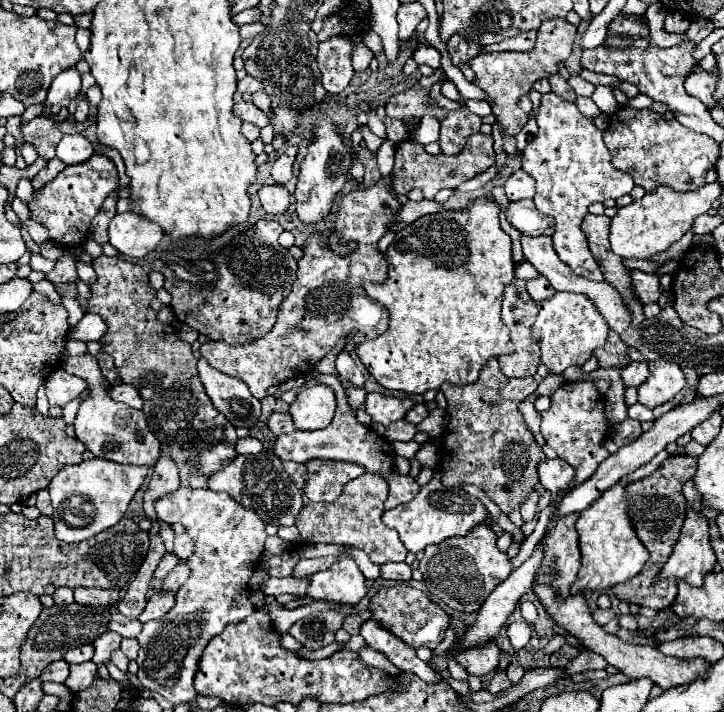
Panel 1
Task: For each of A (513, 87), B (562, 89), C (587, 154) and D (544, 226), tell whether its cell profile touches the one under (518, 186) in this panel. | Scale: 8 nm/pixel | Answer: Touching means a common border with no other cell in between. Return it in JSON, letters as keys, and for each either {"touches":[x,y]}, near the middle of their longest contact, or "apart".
{"A":"apart","B":"apart","C":{"touches":[532,179]},"D":{"touches":[521,199]}}

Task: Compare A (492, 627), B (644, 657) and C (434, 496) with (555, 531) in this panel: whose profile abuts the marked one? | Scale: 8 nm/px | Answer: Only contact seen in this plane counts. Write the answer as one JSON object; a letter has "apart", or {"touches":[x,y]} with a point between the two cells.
{"A":{"touches":[542,556]},"B":{"touches":[554,580]},"C":"apart"}

